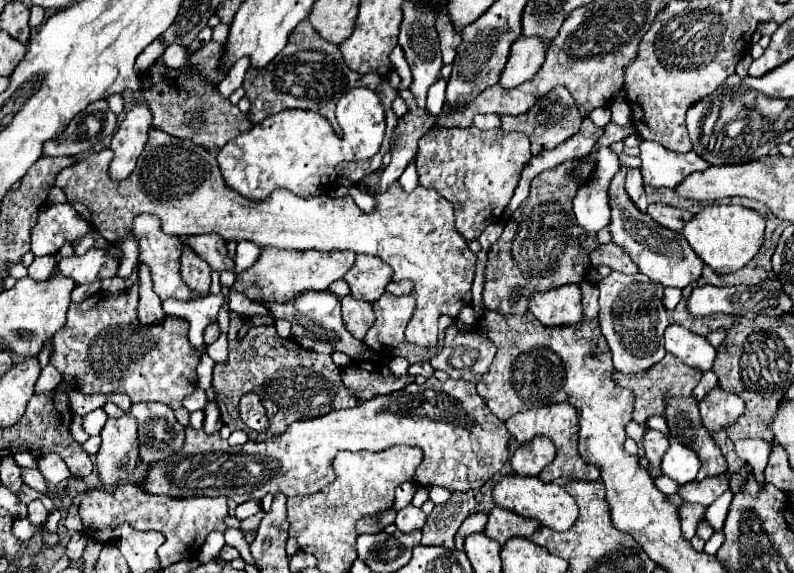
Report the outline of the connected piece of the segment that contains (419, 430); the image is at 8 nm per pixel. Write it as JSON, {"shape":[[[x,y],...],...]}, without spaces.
{"shape":[[[437,377],[427,379],[423,385],[411,383],[409,387],[379,395],[369,401],[359,403],[353,409],[337,409],[327,415],[295,421],[287,427],[285,435],[267,439],[267,441],[249,441],[239,447],[231,447],[219,433],[207,435],[203,429],[185,429],[185,445],[179,453],[169,455],[163,461],[155,461],[141,479],[143,489],[153,495],[169,495],[169,497],[217,497],[225,495],[235,503],[245,503],[249,499],[261,501],[267,493],[277,495],[285,493],[287,497],[309,495],[321,491],[329,483],[333,483],[333,459],[339,451],[383,451],[394,445],[417,445],[423,449],[423,461],[415,469],[413,481],[417,485],[429,487],[439,485],[449,491],[469,491],[483,487],[509,459],[509,439],[511,433],[505,429],[505,423],[499,421],[487,407],[485,399],[477,393],[473,383],[465,381],[445,381],[441,383]]]}

